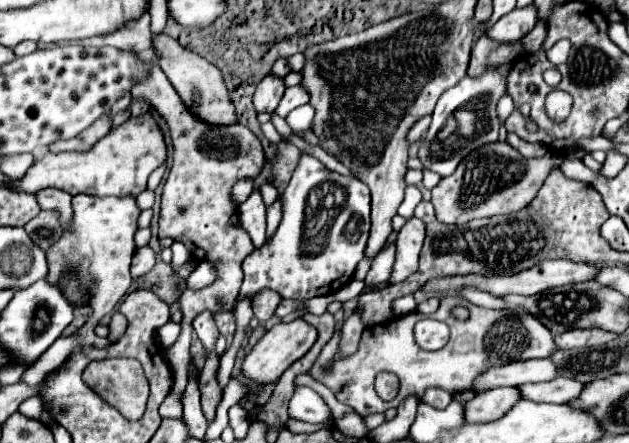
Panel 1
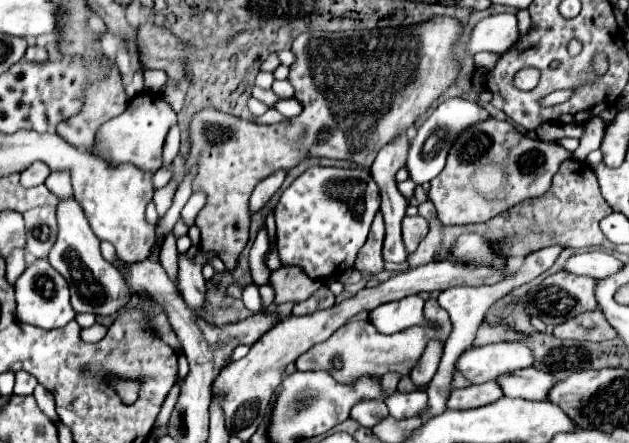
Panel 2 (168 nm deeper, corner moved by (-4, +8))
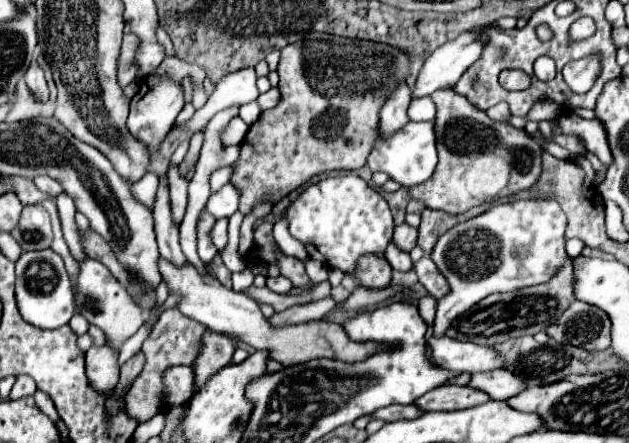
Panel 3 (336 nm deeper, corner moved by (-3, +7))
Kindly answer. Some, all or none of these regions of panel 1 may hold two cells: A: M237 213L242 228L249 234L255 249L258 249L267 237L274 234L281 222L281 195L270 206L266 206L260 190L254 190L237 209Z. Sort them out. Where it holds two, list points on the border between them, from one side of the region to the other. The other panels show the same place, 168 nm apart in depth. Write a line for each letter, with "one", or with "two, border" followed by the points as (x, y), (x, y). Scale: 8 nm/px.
A: two, border (267, 206), (266, 221), (267, 236)

